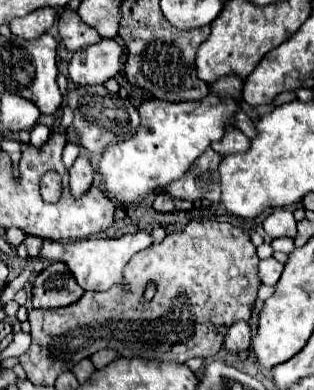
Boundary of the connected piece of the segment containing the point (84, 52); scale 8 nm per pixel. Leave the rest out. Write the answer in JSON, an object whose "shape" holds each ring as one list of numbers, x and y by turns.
{"shape":[[113,39,79,49,69,63,69,79,75,85,103,85,107,79,119,75,121,53,121,45]]}

